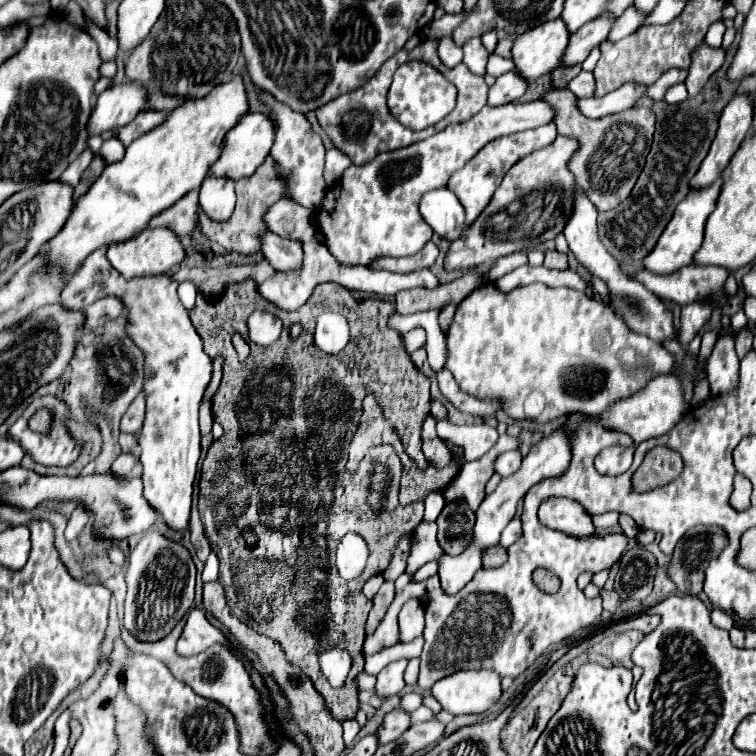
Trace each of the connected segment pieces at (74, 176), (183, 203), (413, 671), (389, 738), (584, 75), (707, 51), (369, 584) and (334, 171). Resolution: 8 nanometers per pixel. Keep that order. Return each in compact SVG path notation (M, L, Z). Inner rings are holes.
M90 147L84 151L84 153L80 153L80 157L74 160L68 166L68 169L62 173L62 177L60 177L60 181L66 181L66 183L70 183L70 185L78 185L78 181L80 181L80 177L82 177L82 173L84 173L84 169L90 165L90 161L92 161L92 157L94 157L94 153L90 151Z
M194 189L192 193L186 193L180 201L176 201L176 205L156 215L148 223L148 227L168 227L178 237L186 237L192 235L198 227L198 211L200 211L198 189Z
M408 659L408 667L406 667L406 671L404 671L404 681L406 681L406 685L416 685L418 663L420 663L420 659Z
M402 709L390 711L390 713L384 717L382 725L378 727L378 733L376 733L378 743L380 743L380 745L386 745L386 743L396 741L408 727L410 727L410 715L408 715L408 713L404 713Z
M580 71L570 83L568 89L576 97L592 97L594 95L594 75L590 71Z
M706 41L698 45L698 49L692 51L692 65L688 67L686 87L688 95L694 97L702 91L708 77L724 63L724 49L722 47L710 47Z
M382 574L375 575L374 577L371 577L362 588L363 594L369 598L373 599L376 593L378 592L379 588L384 582L384 578L382 577Z
M332 147L326 153L326 167L324 167L324 179L328 185L334 185L336 181L340 181L342 173L352 165L350 157L346 153L340 153L340 149Z

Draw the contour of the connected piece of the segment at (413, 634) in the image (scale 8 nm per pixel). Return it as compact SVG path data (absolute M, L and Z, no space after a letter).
M408 601L398 617L400 625L400 643L410 643L422 635L425 627L424 609L418 601Z

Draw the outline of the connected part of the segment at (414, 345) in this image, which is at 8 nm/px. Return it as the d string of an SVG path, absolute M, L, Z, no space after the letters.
M414 327L412 331L404 333L404 335L402 335L402 339L404 339L406 351L408 351L408 353L412 353L412 351L416 351L418 347L422 347L422 345L424 345L426 335L424 335L424 329L422 329L422 327Z

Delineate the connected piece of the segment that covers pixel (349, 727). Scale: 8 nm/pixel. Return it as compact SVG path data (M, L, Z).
M356 719L344 721L344 723L342 723L342 727L344 727L344 743L346 743L346 747L350 747L350 745L354 743L354 739L356 739L356 735L358 735L360 727L358 727Z

